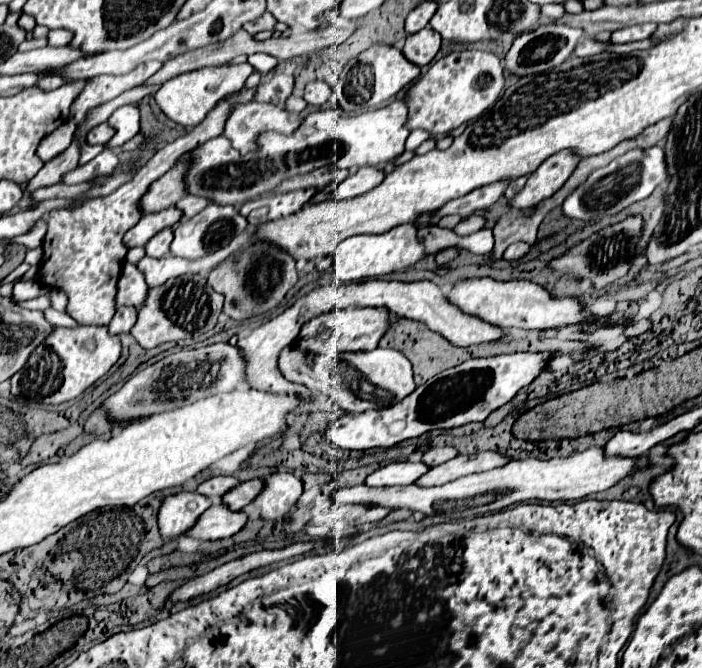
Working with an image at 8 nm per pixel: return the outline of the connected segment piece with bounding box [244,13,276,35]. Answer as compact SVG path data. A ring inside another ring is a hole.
M264 13L264 15L260 15L258 19L254 19L252 23L246 23L244 29L246 29L250 35L256 35L256 33L260 33L260 31L272 31L274 25L276 25L276 23L274 23L272 15L270 15L270 13Z

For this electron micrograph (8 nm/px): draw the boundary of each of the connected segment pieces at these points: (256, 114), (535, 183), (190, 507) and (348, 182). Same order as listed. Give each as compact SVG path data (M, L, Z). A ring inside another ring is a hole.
M246 103L238 105L234 113L228 117L224 127L224 137L230 139L232 147L240 153L258 149L258 135L264 131L276 131L282 135L290 135L298 129L302 121L292 121L288 111L272 105L272 103Z
M562 151L562 155L552 155L550 159L546 159L546 163L542 163L542 167L538 167L538 171L534 171L534 175L528 177L524 189L508 201L510 207L528 209L552 197L568 181L576 165L578 163L574 163L574 159L566 155L566 151Z
M176 493L162 501L160 507L160 535L166 541L182 537L190 531L198 517L210 507L210 499L198 493Z
M362 167L354 175L344 179L340 185L326 187L324 191L318 191L310 203L318 203L318 201L324 201L324 199L352 199L352 197L358 197L358 195L374 189L376 185L380 185L382 179L384 177L382 177L380 169Z

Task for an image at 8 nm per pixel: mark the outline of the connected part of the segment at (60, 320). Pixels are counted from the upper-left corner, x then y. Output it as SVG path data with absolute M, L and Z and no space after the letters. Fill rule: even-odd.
M46 309L44 311L46 319L56 325L56 327L78 327L78 321L74 321L72 317L68 317L68 313L60 313L60 311L54 311L54 309Z

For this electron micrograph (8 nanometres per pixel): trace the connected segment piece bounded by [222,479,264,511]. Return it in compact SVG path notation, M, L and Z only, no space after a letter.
M252 479L252 481L244 481L238 487L234 487L234 491L228 491L222 501L226 503L226 507L230 507L232 511L240 511L244 509L248 503L252 503L260 491L264 487L262 479Z

